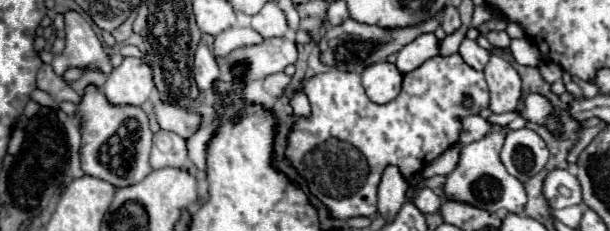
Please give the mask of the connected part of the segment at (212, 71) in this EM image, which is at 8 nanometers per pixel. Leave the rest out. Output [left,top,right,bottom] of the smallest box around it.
[194,43,222,91]

